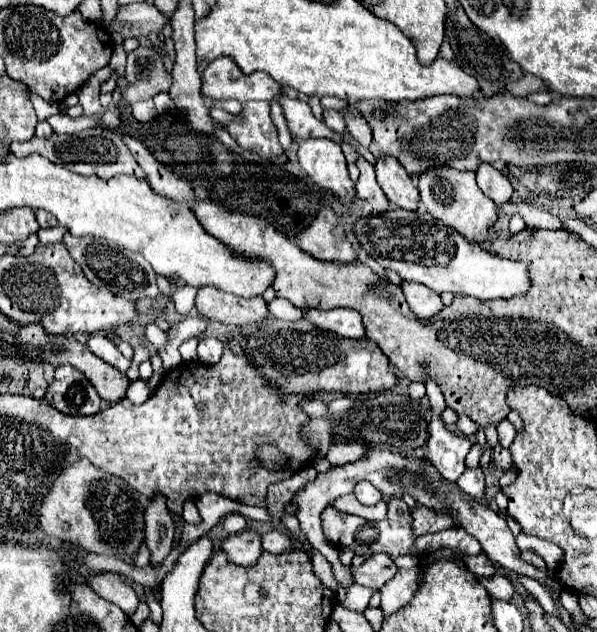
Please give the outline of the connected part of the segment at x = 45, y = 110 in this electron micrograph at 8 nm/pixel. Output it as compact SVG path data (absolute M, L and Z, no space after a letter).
M28 89L28 97L30 97L30 101L34 103L34 109L36 109L36 115L38 115L38 119L40 119L40 121L60 111L60 109L58 109L58 103L46 101L46 99L42 99L40 95L36 95L36 93L34 93L34 91L30 91L30 89Z

